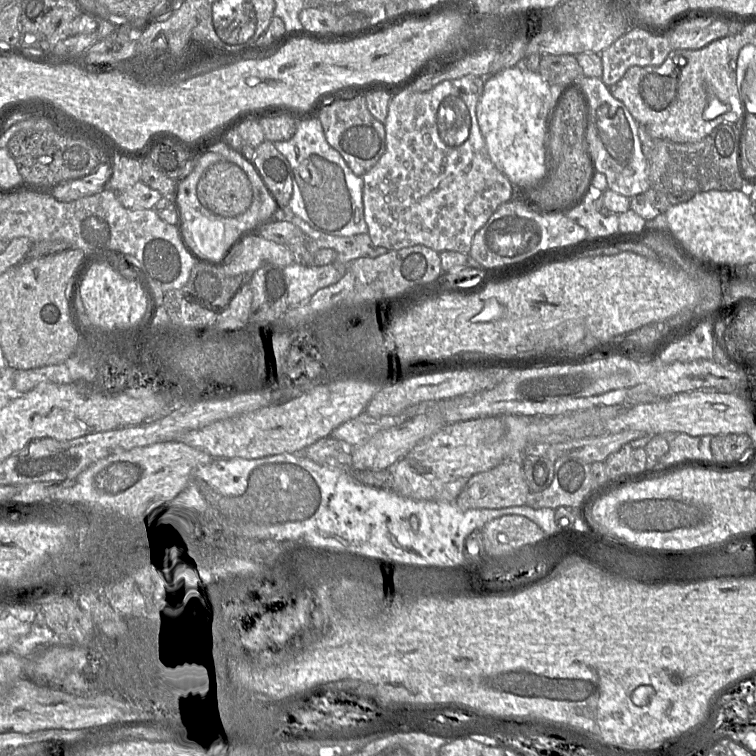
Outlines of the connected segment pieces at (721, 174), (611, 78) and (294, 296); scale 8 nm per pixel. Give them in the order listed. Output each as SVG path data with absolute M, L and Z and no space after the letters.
M720 124L710 134L694 143L654 139L654 149L647 156L650 187L668 197L671 205L686 202L694 195L710 190L744 190L740 161L740 142L734 124Z
M629 27L611 46L597 53L603 66L601 80L608 87L613 86L632 66L659 66L670 52L668 35L654 36Z
M292 263L283 268L288 283L290 308L302 306L322 288L336 283L340 274L334 264L303 266Z

